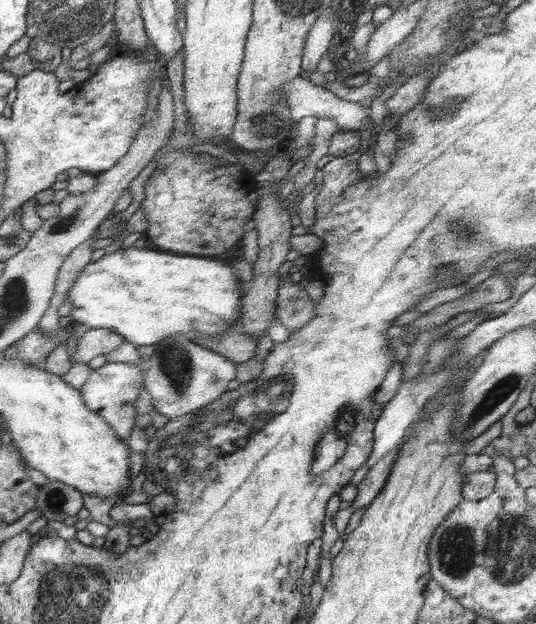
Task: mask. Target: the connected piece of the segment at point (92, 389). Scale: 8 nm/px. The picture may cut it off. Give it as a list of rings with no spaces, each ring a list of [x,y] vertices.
[[[108,362],[90,371],[89,378],[81,387],[81,392],[88,407],[96,413],[100,413],[116,435],[122,441],[127,441],[133,431],[135,416],[138,416],[136,400],[143,389],[143,372],[139,365]]]

